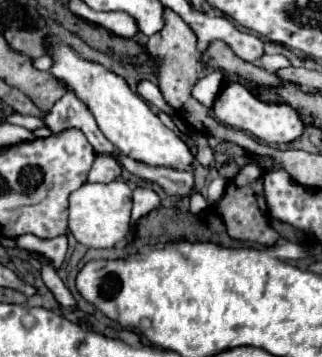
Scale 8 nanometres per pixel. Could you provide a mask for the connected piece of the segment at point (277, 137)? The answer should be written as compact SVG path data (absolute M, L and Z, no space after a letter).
M230 81L220 91L220 97L216 97L212 109L214 109L214 115L216 115L218 121L222 121L228 127L236 127L236 129L248 131L254 137L258 137L262 143L290 143L296 137L300 137L300 133L304 129L298 113L290 105L262 103L242 83L236 83L236 81Z

